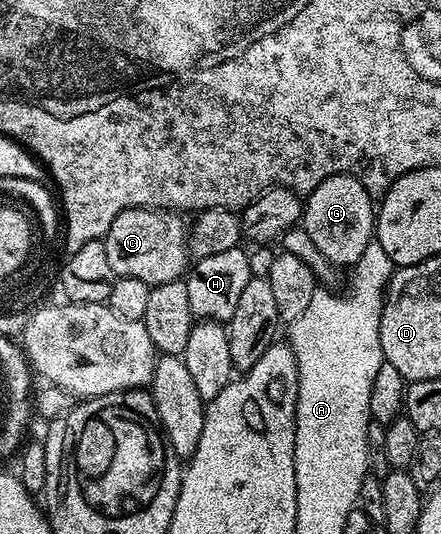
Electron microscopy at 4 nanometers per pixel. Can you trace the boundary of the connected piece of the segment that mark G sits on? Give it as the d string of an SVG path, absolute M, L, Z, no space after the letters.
M329 176L305 197L300 226L308 234L308 238L312 238L312 242L316 242L316 250L320 250L320 254L324 254L324 258L328 258L331 264L353 266L358 263L360 254L364 254L364 250L368 250L368 246L376 236L376 212L374 216L373 203L375 204L375 201L369 190L355 176Z

